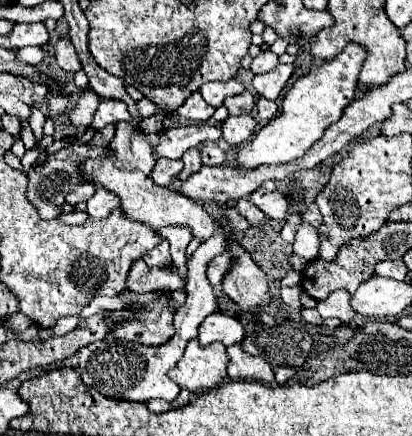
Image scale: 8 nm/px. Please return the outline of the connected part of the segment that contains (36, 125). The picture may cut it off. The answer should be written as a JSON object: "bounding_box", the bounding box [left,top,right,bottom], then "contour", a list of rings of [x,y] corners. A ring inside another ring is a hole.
{"bounding_box":[29,107,46,143],"contour":[[[33,107],[31,111],[32,111],[32,114],[29,118],[29,124],[36,137],[36,143],[38,143],[43,136],[43,126],[46,122],[46,117],[35,107]]]}

